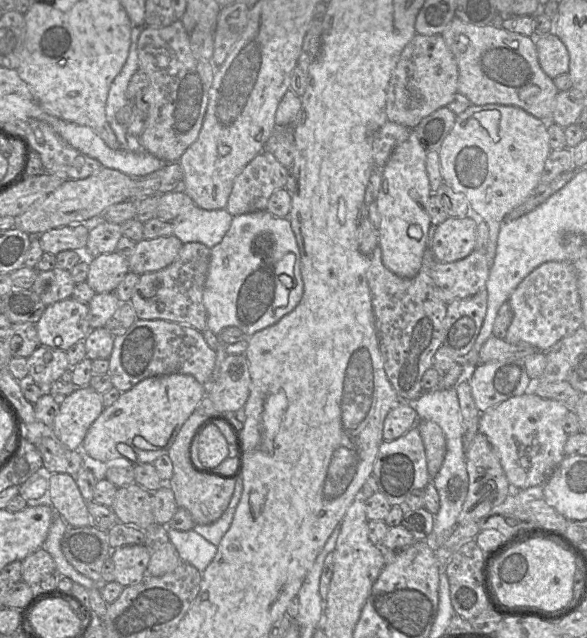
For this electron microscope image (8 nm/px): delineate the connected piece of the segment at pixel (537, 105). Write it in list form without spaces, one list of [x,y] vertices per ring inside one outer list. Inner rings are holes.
[[[457,16],[441,35],[458,66],[458,93],[466,96],[471,105],[518,106],[538,119],[551,122],[559,91],[539,64],[535,37],[492,25],[477,26]]]

